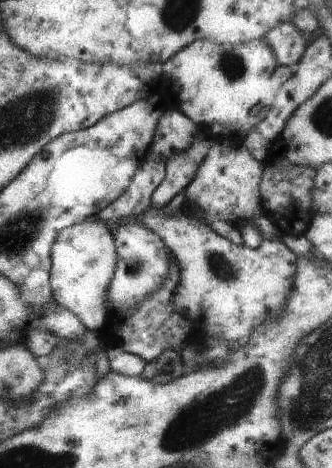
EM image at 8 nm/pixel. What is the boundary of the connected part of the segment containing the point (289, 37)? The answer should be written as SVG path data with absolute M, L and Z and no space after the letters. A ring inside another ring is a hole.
M292 21L275 26L264 39L271 46L277 64L295 67L310 44L311 33L302 32Z

